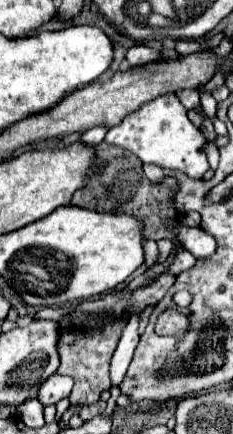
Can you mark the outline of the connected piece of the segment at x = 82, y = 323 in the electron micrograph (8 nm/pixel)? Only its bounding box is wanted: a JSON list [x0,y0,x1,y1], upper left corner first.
[58,274,174,406]

